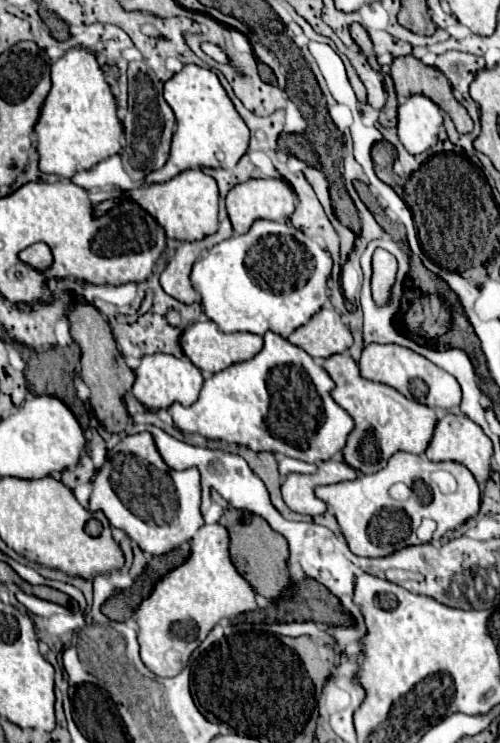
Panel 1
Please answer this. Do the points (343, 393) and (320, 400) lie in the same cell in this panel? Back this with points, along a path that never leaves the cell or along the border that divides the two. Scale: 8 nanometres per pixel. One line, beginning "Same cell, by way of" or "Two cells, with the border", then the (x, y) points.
Two cells, with the border (325, 370), (335, 382), (335, 388), (330, 392), (334, 402), (337, 402), (338, 406), (346, 410), (354, 419)

